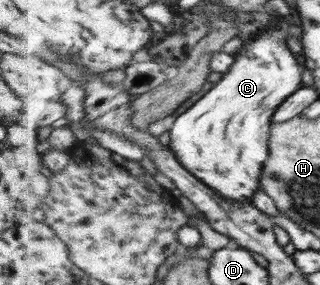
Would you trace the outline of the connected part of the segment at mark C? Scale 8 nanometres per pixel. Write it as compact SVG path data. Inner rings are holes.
M276 27L268 31L263 31L260 35L257 34L252 39L247 41L245 45L236 53L235 61L227 73L222 74L222 78L217 82L216 86L210 89L200 100L196 101L186 112L181 114L173 121L170 129L171 142L169 147L175 151L177 159L186 167L195 177L203 180L208 186L216 189L224 198L234 202L251 202L254 200L255 192L262 187L262 171L265 167L267 158L270 156L270 137L273 117L278 112L278 107L287 102L299 88L303 86L302 58L298 53L291 51L291 47L287 45L287 37L285 27Z

